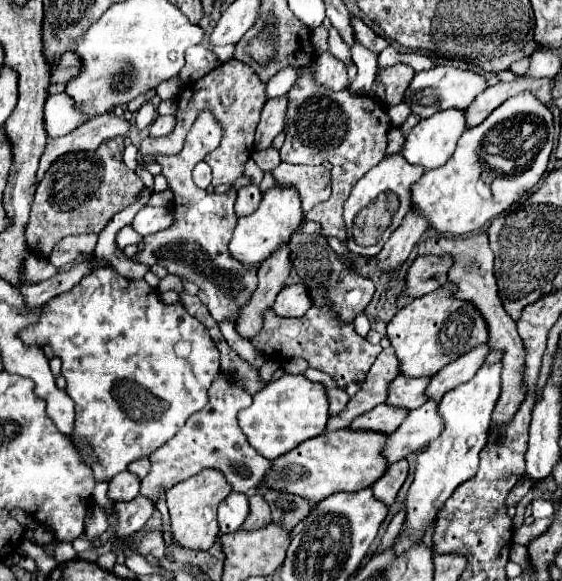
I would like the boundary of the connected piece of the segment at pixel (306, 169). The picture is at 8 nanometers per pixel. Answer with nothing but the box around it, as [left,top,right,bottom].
[272,162,331,213]

